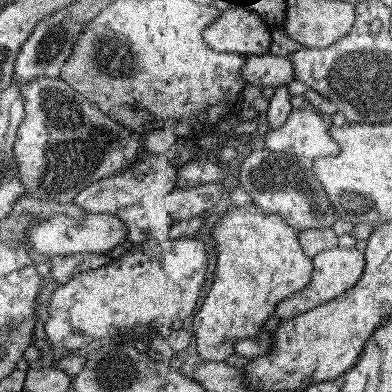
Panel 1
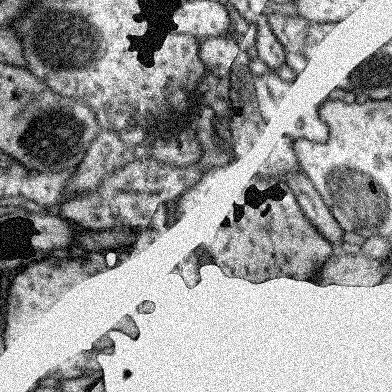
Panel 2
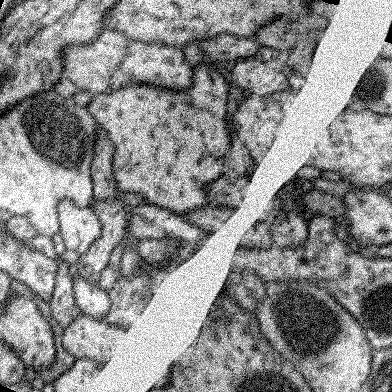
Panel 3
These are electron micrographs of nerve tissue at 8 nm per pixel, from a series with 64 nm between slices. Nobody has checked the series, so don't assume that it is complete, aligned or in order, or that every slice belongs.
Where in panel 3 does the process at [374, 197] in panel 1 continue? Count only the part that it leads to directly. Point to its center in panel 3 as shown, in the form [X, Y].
[27, 162]

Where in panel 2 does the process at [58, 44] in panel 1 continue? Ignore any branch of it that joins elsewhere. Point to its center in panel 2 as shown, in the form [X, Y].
[5, 45]

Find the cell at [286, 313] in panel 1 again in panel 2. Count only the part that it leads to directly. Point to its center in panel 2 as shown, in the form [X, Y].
[346, 278]

